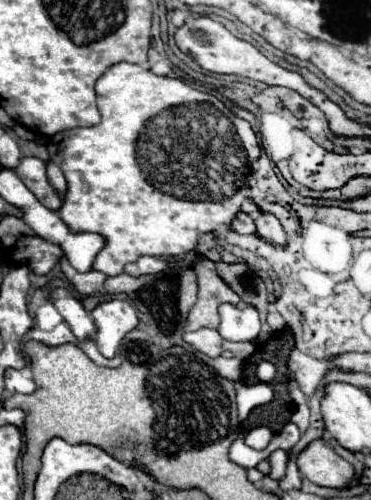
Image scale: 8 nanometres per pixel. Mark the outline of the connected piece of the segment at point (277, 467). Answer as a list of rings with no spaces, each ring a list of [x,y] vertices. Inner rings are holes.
[[[277,449],[277,451],[273,451],[273,453],[267,457],[267,461],[269,461],[269,465],[271,465],[271,473],[269,473],[269,477],[279,481],[279,479],[285,475],[287,453],[285,453],[283,449]]]

